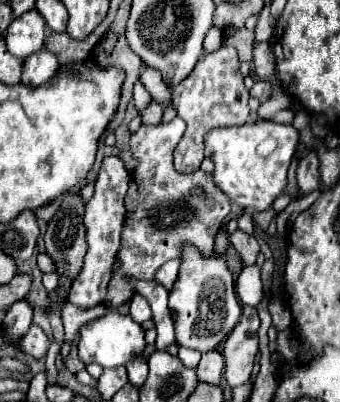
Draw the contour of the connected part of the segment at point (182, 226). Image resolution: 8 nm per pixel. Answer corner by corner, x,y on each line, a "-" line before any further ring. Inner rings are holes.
163,123
163,125
141,125
135,133
131,133
129,147
131,147
131,155
137,161
137,165
133,169
129,191
127,191
127,197
125,197
125,209
127,211
125,211
125,223
123,223
123,241
121,241
121,249
117,253
119,269
113,273
113,277
109,281
107,297
101,303
105,307
117,309
119,305
131,301
133,295
135,295
135,289
125,279
133,277
133,279
153,281
157,269
165,261
169,261
169,259
181,259
183,245
193,245
205,257
209,257
213,253
215,235
217,235
223,219
231,211
231,201
225,197
223,191
217,189
217,185
211,181
209,173
203,173
203,171
179,173
173,167
173,151
175,151
175,147
179,143
179,137
183,135
183,129
185,129
185,125

